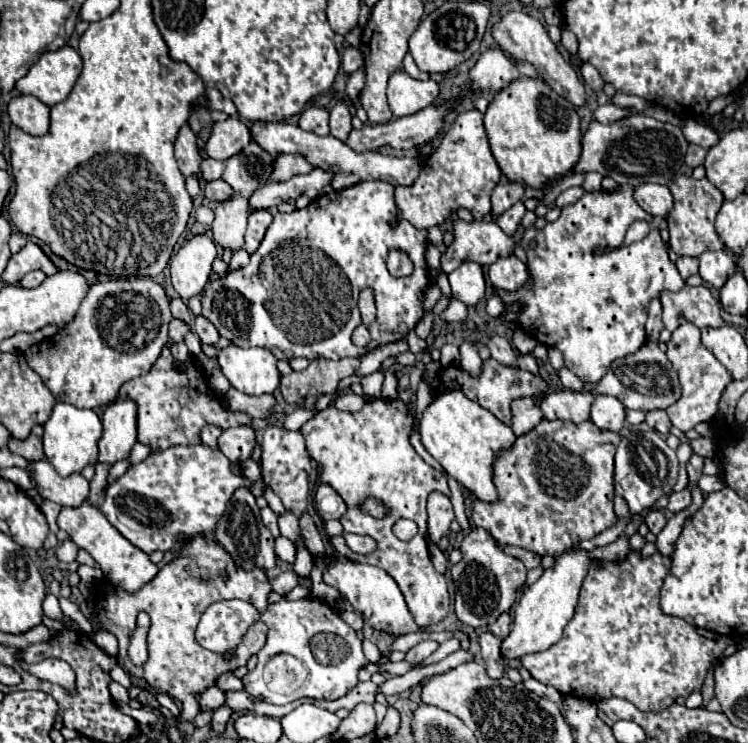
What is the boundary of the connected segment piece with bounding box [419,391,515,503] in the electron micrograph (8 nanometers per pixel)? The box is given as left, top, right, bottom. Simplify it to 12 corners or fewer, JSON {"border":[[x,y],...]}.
{"border":[[461,391],[435,397],[425,449],[483,503],[515,433]]}

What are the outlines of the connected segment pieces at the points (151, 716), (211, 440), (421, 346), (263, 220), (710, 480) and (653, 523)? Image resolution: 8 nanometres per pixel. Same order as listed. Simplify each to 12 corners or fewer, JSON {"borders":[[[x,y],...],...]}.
{"borders":[[[114,700],[119,710],[135,719],[139,724],[153,726],[157,717],[142,707],[131,708],[128,704]],[[217,425],[201,429],[201,441],[209,447],[217,447],[221,429]],[[413,329],[405,335],[411,353],[427,349],[427,341],[419,339]],[[253,211],[245,233],[245,251],[255,253],[273,217]],[[703,475],[699,489],[707,495],[725,487],[721,477]],[[661,511],[645,517],[645,523],[653,535],[665,527],[667,519]]]}

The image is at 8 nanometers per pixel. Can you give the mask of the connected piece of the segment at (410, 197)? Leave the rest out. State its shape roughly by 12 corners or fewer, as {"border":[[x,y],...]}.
{"border":[[477,109],[459,113],[399,219],[441,225],[457,207],[483,219],[501,169]]}

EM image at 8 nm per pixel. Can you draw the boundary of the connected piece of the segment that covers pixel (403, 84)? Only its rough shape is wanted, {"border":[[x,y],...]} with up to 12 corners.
{"border":[[403,69],[389,77],[393,117],[429,107],[439,93],[435,81],[413,79]]}

